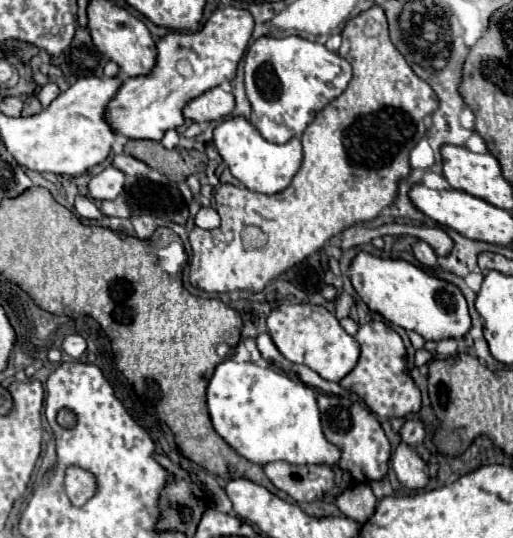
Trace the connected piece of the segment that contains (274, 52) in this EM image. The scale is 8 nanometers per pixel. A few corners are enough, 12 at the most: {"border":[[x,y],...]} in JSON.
{"border":[[261,37],[245,57],[255,127],[301,137],[351,65],[301,37]]}

